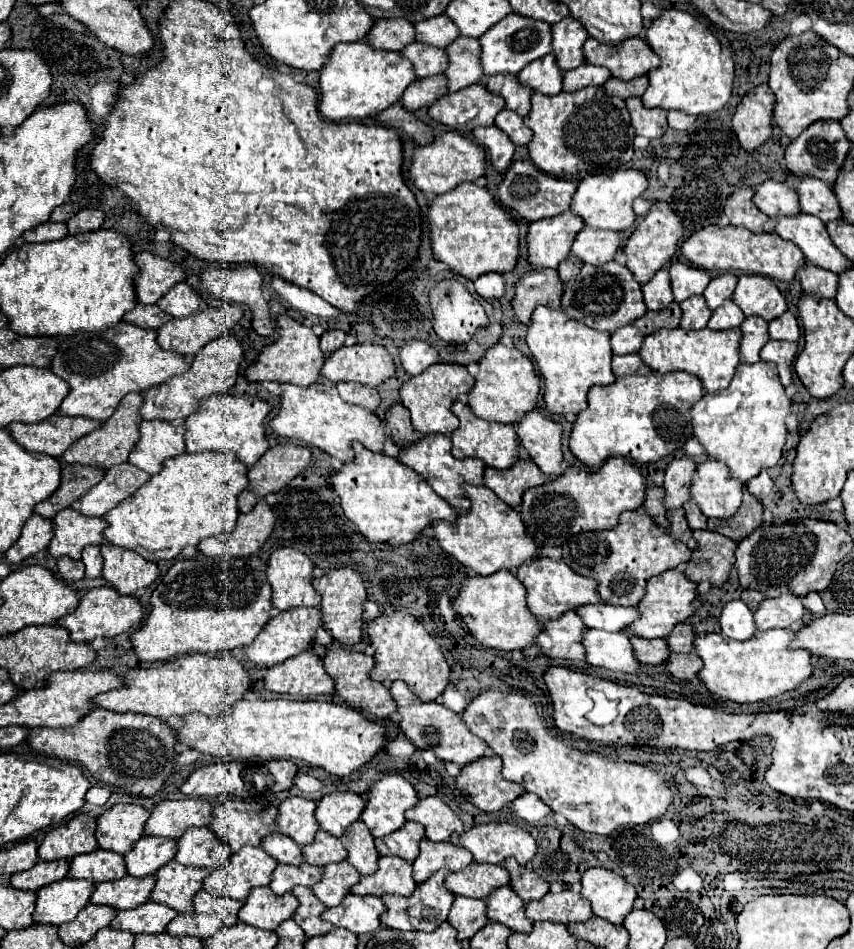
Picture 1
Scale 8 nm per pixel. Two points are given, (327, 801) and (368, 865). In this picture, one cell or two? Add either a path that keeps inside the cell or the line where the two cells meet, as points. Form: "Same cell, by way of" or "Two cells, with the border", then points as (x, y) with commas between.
Two cells, with the border (340, 838), (342, 837), (342, 835), (345, 835), (345, 832), (349, 830), (349, 828), (353, 826), (355, 822), (361, 820)

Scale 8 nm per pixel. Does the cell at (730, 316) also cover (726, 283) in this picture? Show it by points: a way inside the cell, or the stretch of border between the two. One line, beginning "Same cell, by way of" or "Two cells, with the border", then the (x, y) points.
Two cells, with the border (713, 312), (718, 307), (720, 307), (722, 303), (725, 303), (728, 299), (732, 298)

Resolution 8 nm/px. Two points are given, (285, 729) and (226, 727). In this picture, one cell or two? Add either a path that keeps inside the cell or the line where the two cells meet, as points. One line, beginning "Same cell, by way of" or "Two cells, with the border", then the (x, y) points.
Same cell, by way of (257, 725)

